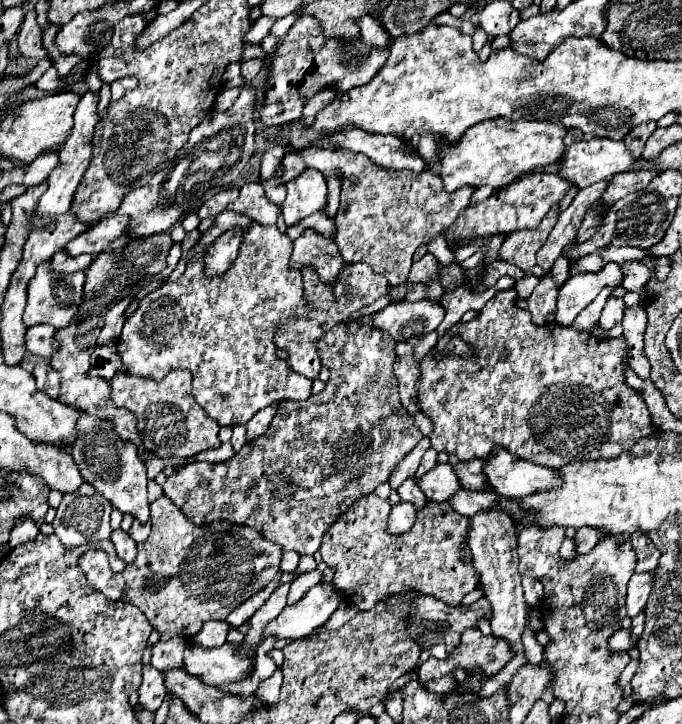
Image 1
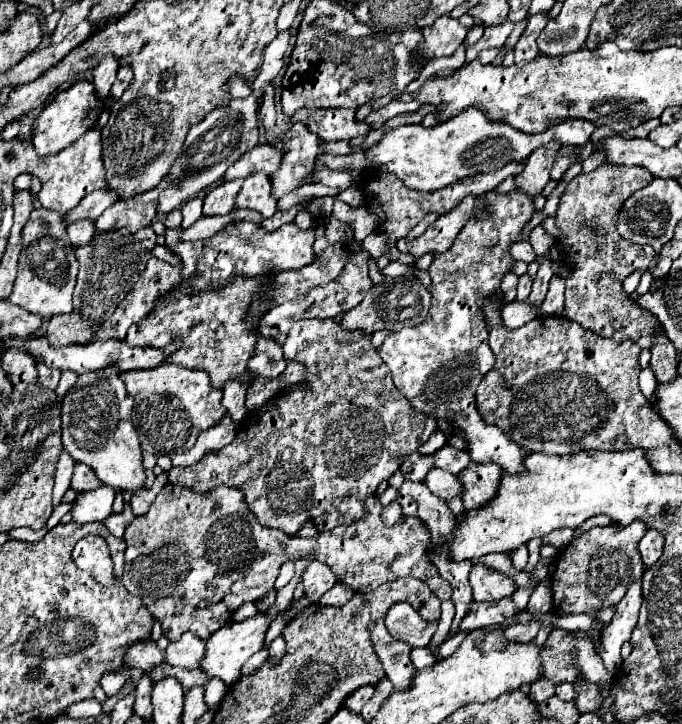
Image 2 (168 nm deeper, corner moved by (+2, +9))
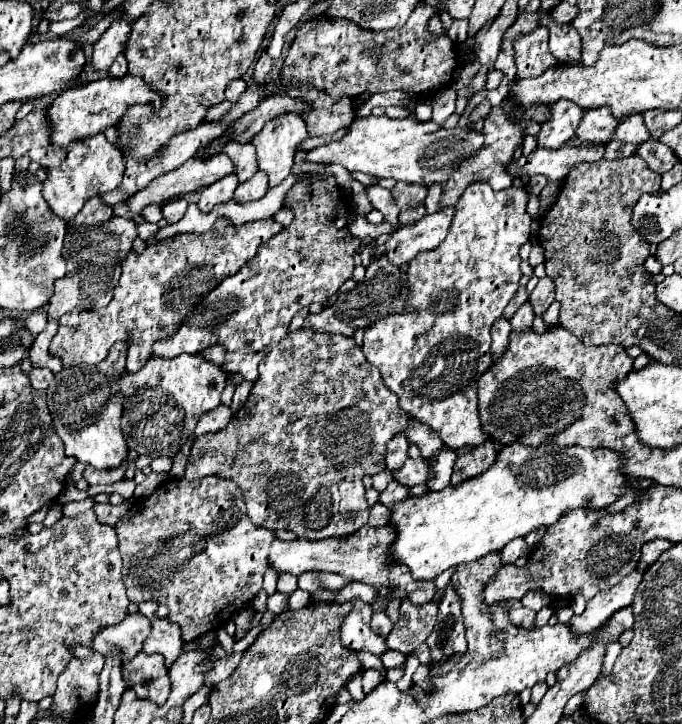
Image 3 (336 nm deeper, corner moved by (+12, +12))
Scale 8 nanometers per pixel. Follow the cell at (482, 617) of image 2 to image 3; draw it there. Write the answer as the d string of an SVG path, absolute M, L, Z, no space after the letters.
M506 600L504 606L508 608L510 612L510 620L520 626L520 628L526 628L526 630L534 630L534 620L536 620L536 612L534 610L528 610L520 604L520 600Z

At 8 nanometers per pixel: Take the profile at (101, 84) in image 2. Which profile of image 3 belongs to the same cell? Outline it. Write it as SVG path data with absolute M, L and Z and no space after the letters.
M116 20L116 24L110 24L110 28L94 44L92 64L96 70L108 70L112 66L112 62L128 42L128 30L130 30L128 20Z

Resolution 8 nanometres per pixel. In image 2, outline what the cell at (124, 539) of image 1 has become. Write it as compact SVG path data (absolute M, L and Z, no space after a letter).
M126 503L126 505L124 505L124 511L122 511L122 513L112 513L112 515L104 521L104 525L108 527L108 531L110 531L114 537L122 539L122 537L124 537L124 531L126 531L126 527L130 525L132 519L134 519L132 509L130 509L130 505Z

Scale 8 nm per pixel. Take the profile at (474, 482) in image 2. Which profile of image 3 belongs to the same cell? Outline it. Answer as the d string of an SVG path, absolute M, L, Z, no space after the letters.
M488 438L484 442L484 446L480 448L472 448L470 452L458 456L456 464L454 464L454 474L452 474L452 484L460 484L468 478L474 478L478 476L480 472L484 472L486 468L492 466L492 462L496 460L496 454L498 454L498 448L496 444Z

